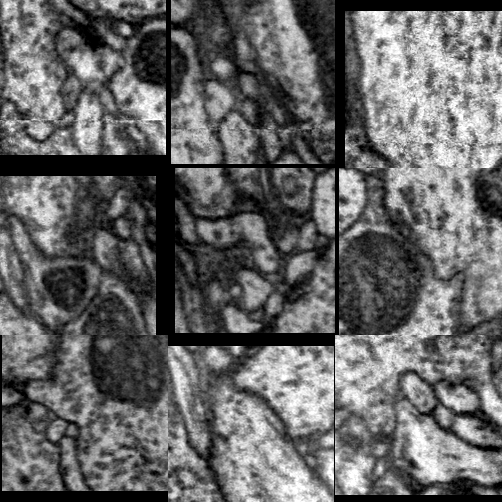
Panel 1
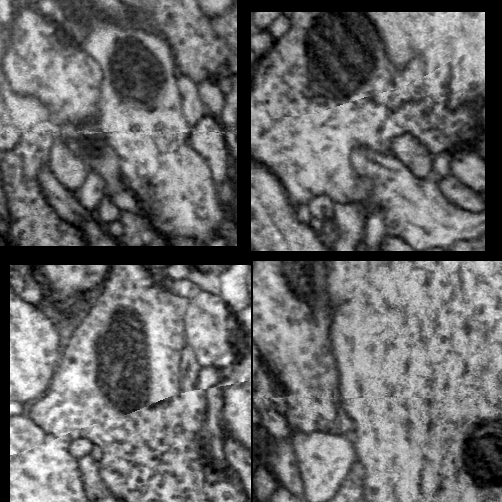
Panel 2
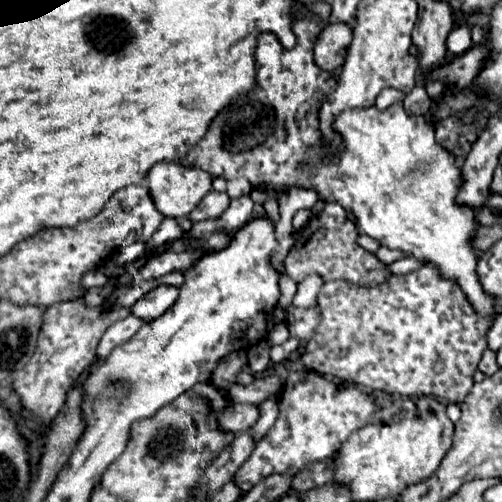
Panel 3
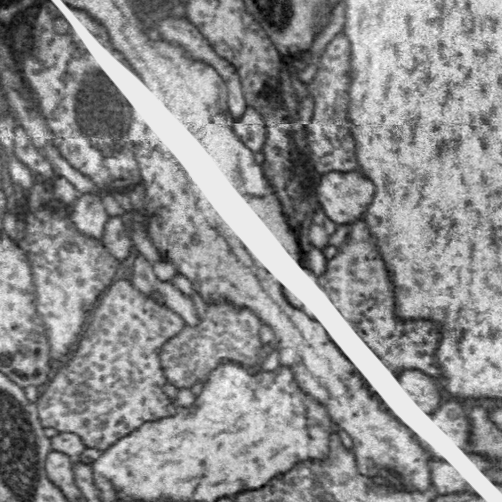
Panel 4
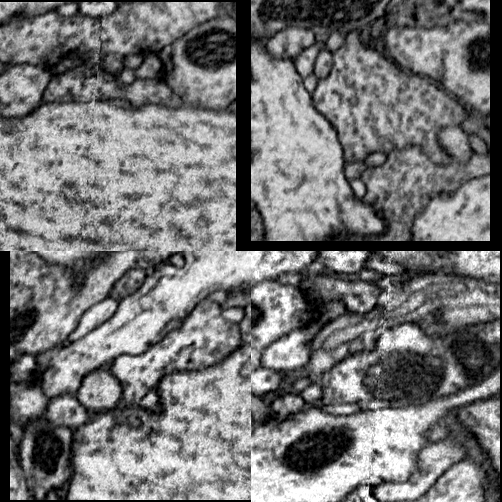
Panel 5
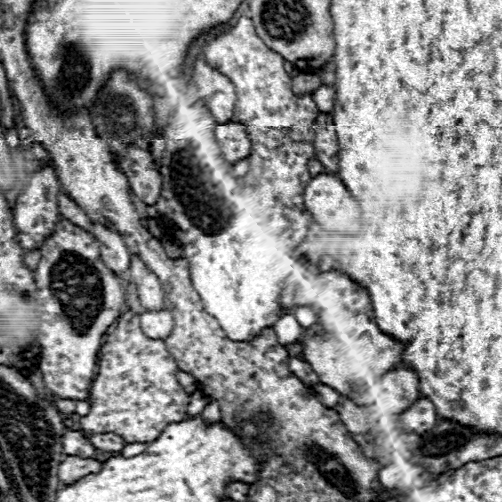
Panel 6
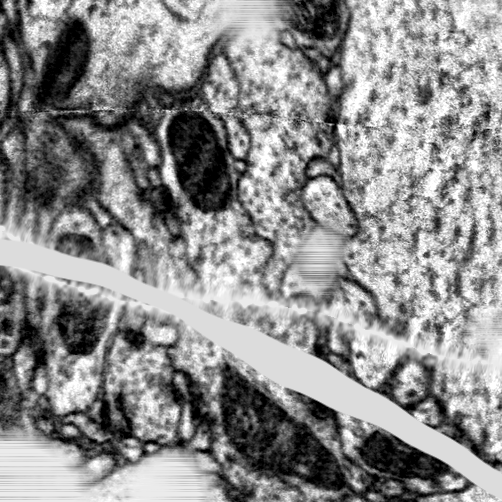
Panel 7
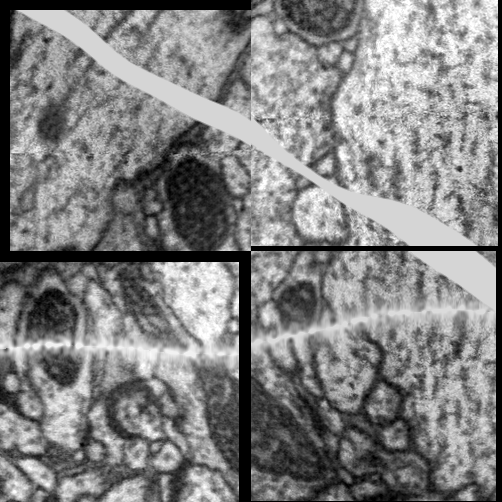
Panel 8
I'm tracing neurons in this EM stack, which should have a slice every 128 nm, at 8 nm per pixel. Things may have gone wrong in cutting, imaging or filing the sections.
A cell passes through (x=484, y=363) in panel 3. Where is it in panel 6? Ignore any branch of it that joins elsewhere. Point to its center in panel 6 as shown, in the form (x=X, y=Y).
(x=110, y=443)

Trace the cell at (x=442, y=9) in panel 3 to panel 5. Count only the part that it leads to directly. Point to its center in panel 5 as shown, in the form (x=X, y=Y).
(x=30, y=305)

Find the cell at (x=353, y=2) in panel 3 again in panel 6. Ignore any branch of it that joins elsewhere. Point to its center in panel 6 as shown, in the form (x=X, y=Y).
(x=422, y=418)

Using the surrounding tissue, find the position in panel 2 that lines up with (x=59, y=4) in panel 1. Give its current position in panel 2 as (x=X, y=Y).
(x=34, y=16)

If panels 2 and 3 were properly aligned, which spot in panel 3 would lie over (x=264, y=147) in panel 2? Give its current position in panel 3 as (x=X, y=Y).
(x=376, y=186)

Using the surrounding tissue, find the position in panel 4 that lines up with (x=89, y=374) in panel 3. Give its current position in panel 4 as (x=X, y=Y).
(x=202, y=47)

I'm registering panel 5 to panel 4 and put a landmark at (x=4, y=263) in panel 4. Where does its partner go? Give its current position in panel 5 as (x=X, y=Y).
(x=264, y=261)

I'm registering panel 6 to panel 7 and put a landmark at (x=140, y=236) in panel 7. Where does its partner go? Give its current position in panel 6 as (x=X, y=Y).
(x=145, y=259)

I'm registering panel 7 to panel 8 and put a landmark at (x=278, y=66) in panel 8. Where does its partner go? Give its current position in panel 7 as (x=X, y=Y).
(x=281, y=65)

